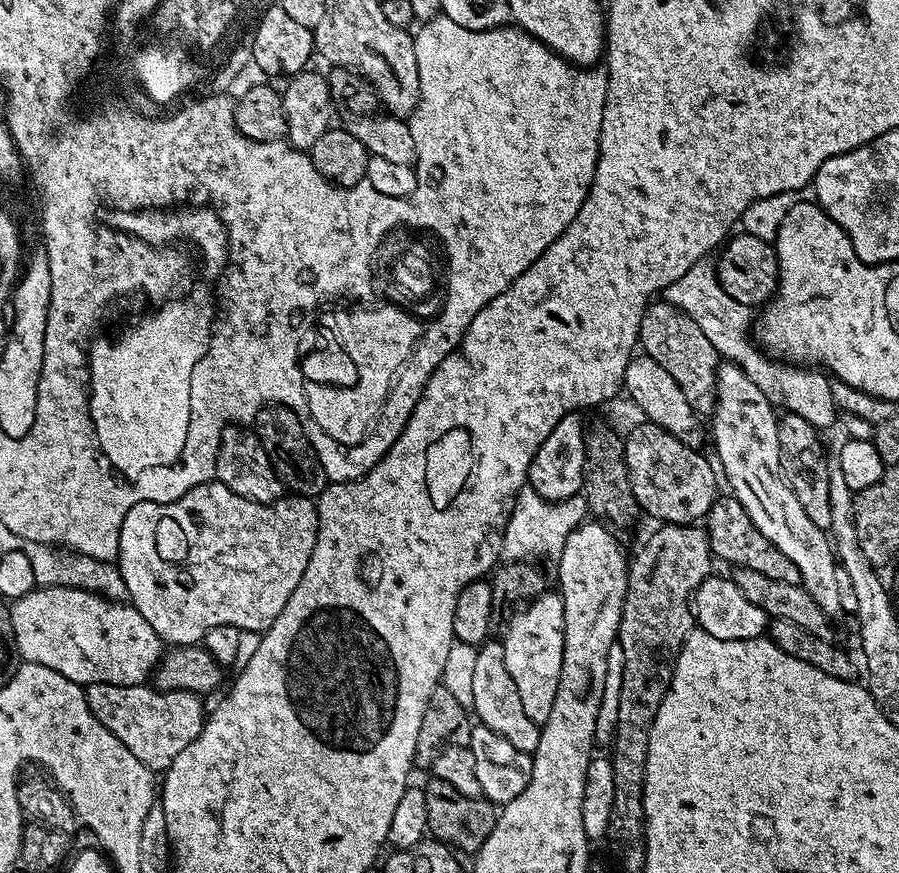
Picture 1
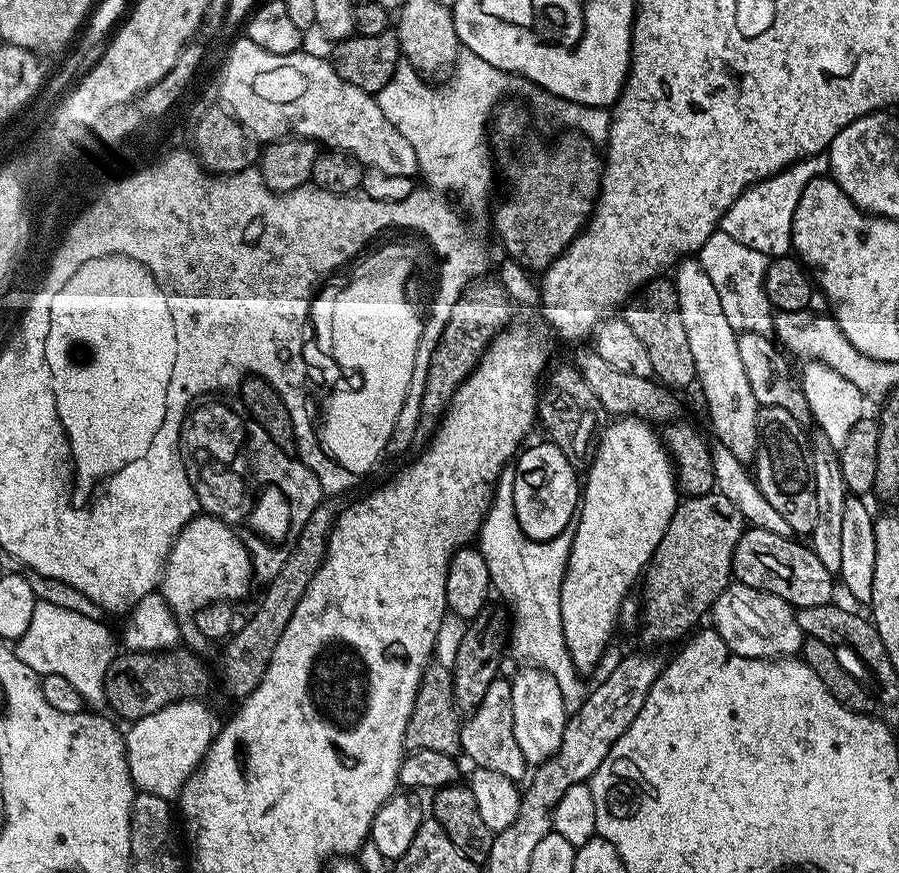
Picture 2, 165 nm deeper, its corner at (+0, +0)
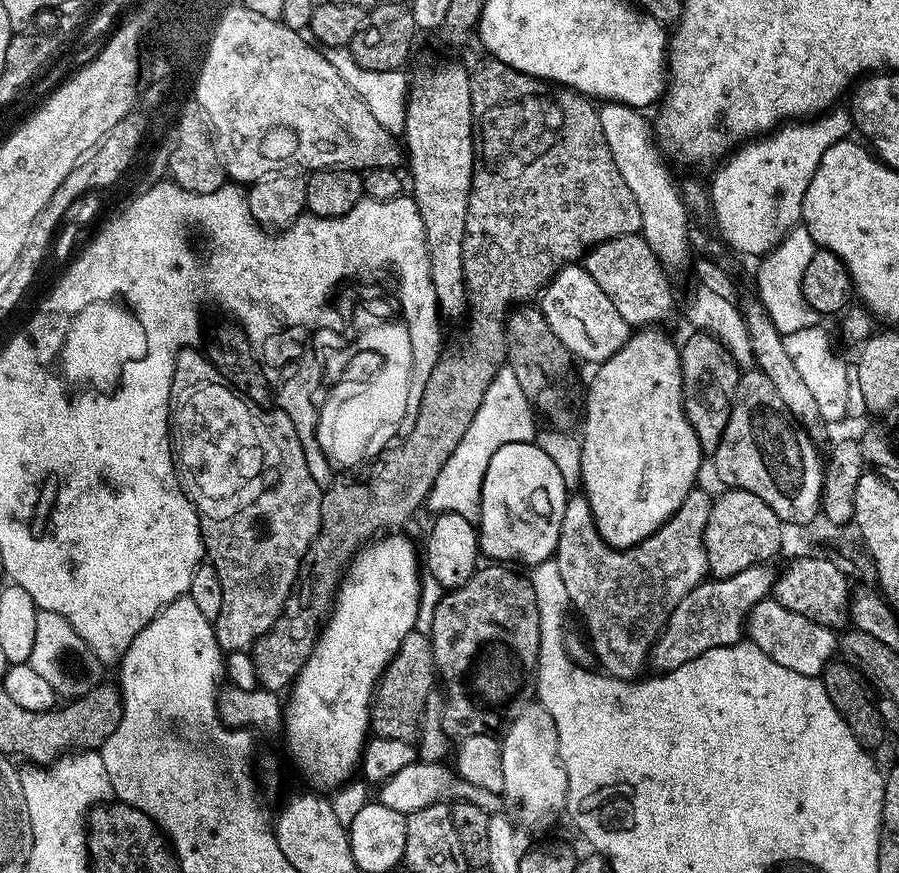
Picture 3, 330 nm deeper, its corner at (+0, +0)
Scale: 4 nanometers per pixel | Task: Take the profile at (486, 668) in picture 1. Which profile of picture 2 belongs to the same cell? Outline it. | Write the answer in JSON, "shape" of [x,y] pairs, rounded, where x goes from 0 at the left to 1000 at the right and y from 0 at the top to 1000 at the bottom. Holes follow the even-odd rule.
{"shape":[[[554,777],[545,781],[536,804],[532,804],[528,813],[515,826],[512,835],[512,861],[521,865],[528,879],[549,882],[549,887],[558,887],[568,893],[578,896],[588,888],[587,869],[581,864],[581,857],[576,855],[576,845],[572,845],[568,778]]]}

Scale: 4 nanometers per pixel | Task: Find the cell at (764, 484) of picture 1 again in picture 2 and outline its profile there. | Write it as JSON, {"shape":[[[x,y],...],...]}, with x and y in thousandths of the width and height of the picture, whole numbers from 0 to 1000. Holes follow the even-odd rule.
{"shape":[[[762,296],[751,304],[750,324],[754,346],[752,354],[759,360],[759,373],[763,378],[763,387],[768,391],[768,405],[772,405],[772,419],[776,444],[783,448],[788,460],[788,477],[792,483],[791,498],[800,509],[812,515],[816,523],[826,529],[841,526],[843,511],[843,474],[846,464],[841,462],[839,451],[834,448],[834,438],[830,434],[830,424],[825,420],[825,410],[821,407],[821,381],[814,377],[808,360],[803,356],[803,345],[799,342],[799,332],[794,332],[794,323],[785,309],[781,309],[778,297]]]}

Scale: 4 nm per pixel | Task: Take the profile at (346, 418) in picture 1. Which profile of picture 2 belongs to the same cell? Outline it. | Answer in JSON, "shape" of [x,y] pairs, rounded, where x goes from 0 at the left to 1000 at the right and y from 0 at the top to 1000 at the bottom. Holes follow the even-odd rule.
{"shape":[[[445,305],[439,308],[436,321],[427,321],[423,309],[405,312],[397,318],[377,326],[377,334],[385,344],[378,344],[365,364],[365,380],[369,384],[367,404],[379,423],[393,422],[400,426],[398,442],[392,442],[388,449],[374,449],[365,458],[360,467],[360,487],[354,490],[356,509],[363,521],[380,534],[393,546],[400,548],[423,527],[423,521],[432,518],[434,497],[438,497],[438,488],[443,483],[443,474],[447,474],[447,460],[452,460],[456,447],[456,433],[461,428],[461,415],[465,405],[465,396],[473,388],[474,381],[467,372],[468,359],[464,349],[454,342],[448,330],[452,328],[452,309]]]}

